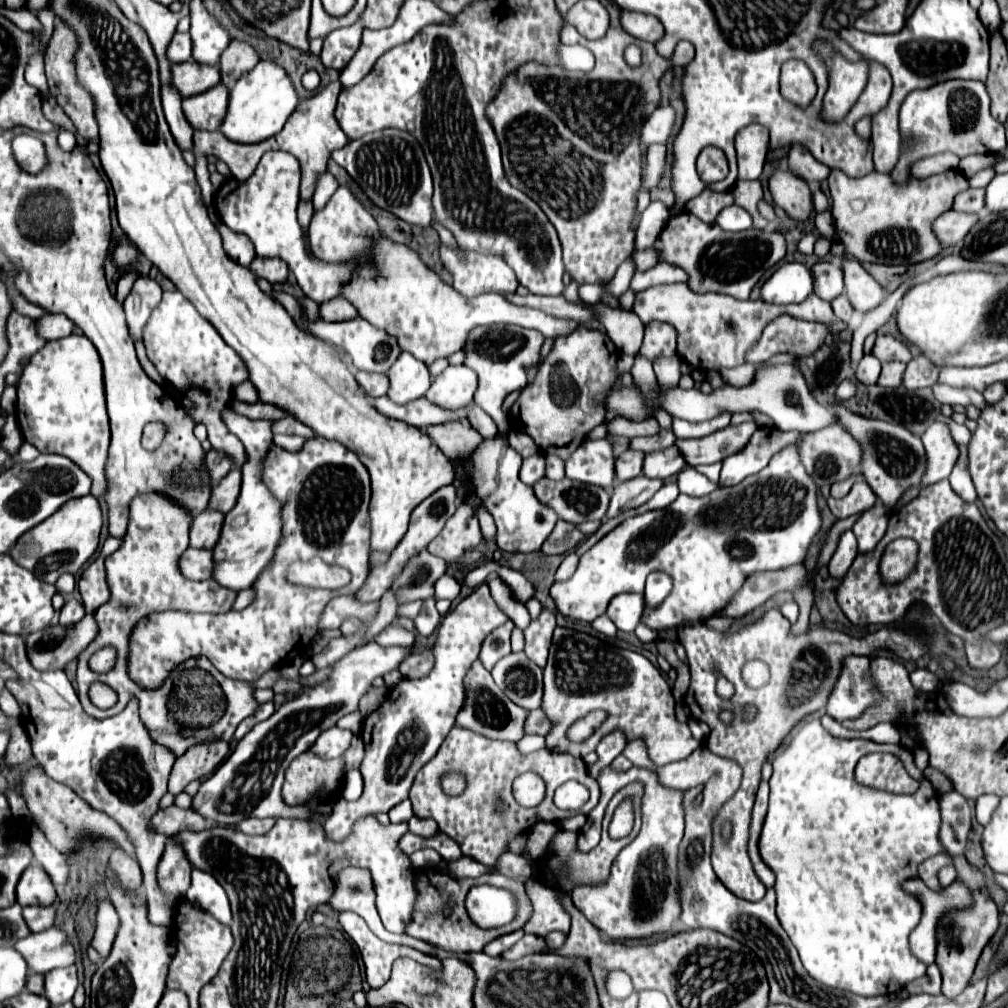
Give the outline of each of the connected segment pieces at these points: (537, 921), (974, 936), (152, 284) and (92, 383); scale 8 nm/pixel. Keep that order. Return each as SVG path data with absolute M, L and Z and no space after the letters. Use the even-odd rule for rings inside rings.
M526 882L526 892L534 904L534 914L528 924L524 925L524 932L542 937L551 931L560 931L568 935L570 914L562 904L564 894L544 886L542 882Z
M938 854L928 858L926 862L922 862L922 866L918 868L922 882L926 882L926 886L938 890L938 876L936 876L936 864L954 864L958 870L958 880L966 882L970 888L974 888L974 906L970 910L962 910L960 914L950 914L944 922L946 926L940 928L940 940L938 940L938 968L942 972L942 994L944 996L958 996L966 986L968 986L971 976L974 973L976 962L984 950L984 946L990 942L990 936L994 936L996 928L998 928L998 908L994 902L990 902L984 894L984 878L978 870L974 870L968 860L962 858L950 858L946 854Z
M140 276L124 300L126 322L132 338L142 338L142 328L162 298L162 288L150 276Z
M70 334L68 338L46 342L42 350L38 350L28 366L24 368L18 380L18 402L16 402L16 420L24 434L24 440L34 444L40 452L62 454L78 462L78 466L92 478L90 494L94 498L104 498L106 494L106 458L110 444L110 426L106 414L104 400L104 382L102 382L102 364L94 344L84 334Z

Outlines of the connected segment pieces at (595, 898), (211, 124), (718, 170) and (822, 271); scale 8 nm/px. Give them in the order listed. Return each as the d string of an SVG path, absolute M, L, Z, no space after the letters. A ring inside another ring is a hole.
M630 768L626 772L602 770L602 774L598 774L598 784L602 792L600 802L588 814L586 824L578 834L580 838L576 846L580 852L588 852L600 842L606 806L612 800L612 796L630 782L644 784L642 828L636 842L630 842L630 854L616 856L606 882L572 888L574 906L612 940L646 938L656 932L668 932L672 930L674 922L680 916L678 882L676 882L676 854L678 854L678 844L684 836L684 810L682 810L680 790L670 790L660 786L656 782L656 776L642 768Z
M218 84L208 92L182 100L182 110L198 130L218 130L228 110L228 88Z
M706 146L698 156L698 174L704 182L724 180L728 174L728 160L720 148Z
M818 262L812 266L814 274L814 294L822 300L832 302L836 296L844 292L844 278L840 262Z

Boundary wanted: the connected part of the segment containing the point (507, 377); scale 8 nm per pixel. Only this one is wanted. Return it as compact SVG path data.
M510 324L476 328L468 336L466 366L476 370L478 374L478 390L474 394L474 402L494 418L502 434L510 430L508 418L502 411L504 398L528 384L528 370L538 366L538 362L542 360L540 356L542 344L544 344L544 336L538 334L538 330L528 330L522 326L510 326Z

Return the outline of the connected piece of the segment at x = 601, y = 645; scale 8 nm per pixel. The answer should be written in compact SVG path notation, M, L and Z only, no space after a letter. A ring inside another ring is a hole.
M556 626L556 630L554 630L554 640L552 640L552 646L550 646L548 664L544 668L544 702L542 702L542 710L546 712L546 716L550 720L556 720L556 726L546 736L548 750L552 750L552 752L568 752L568 754L572 754L576 758L584 758L586 754L594 752L598 740L606 732L616 730L616 728L624 730L630 740L642 736L646 740L648 754L650 754L652 762L658 764L658 766L670 764L670 762L676 762L676 760L684 760L700 746L700 742L690 734L690 728L676 720L672 690L670 690L668 682L664 680L664 676L660 674L660 670L650 660L646 660L642 654L618 648L618 646L614 646L610 642L604 642L604 640L596 638L596 636L590 636L586 632L578 632L578 630L572 630L572 628ZM592 710L604 710L608 714L606 720L602 722L602 726L596 728L594 734L590 738L586 738L586 742L570 742L566 738L566 730L578 718L584 718Z

